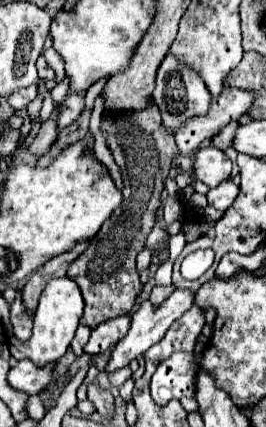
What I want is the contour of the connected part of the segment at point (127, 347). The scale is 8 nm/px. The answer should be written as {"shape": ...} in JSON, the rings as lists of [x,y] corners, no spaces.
{"shape":[[[176,289],[176,291],[174,291],[164,303],[160,303],[160,305],[154,305],[154,303],[150,303],[150,301],[144,301],[144,303],[134,311],[134,315],[132,315],[132,327],[130,327],[128,335],[126,335],[124,339],[120,339],[120,341],[116,343],[116,347],[110,351],[110,361],[108,361],[108,365],[106,365],[106,371],[110,373],[110,371],[116,371],[116,369],[120,369],[120,367],[126,367],[132,359],[136,359],[138,355],[144,355],[152,345],[156,345],[156,343],[164,337],[164,333],[170,329],[170,325],[172,325],[174,321],[178,321],[178,319],[194,305],[194,297],[196,297],[196,293],[190,291],[190,289]]]}

